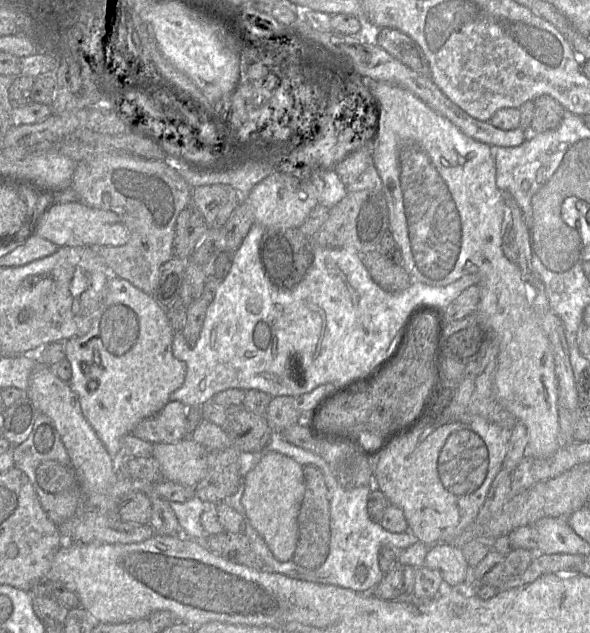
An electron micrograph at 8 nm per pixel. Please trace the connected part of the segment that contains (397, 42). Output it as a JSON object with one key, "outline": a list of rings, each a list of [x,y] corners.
{"outline":[[[367,28],[376,35],[376,44],[413,71],[431,77],[431,69],[420,46],[407,34],[395,28]]]}

